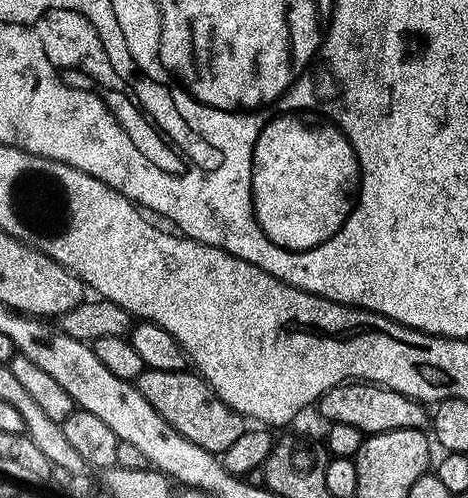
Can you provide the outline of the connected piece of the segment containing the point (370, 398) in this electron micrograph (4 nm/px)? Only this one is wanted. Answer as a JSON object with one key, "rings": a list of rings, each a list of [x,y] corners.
{"rings":[[[356,380],[331,388],[322,398],[317,399],[315,410],[326,418],[326,423],[347,424],[361,430],[365,436],[392,430],[420,430],[427,422],[426,407],[416,398],[408,398],[394,390],[386,390],[383,386]]]}

